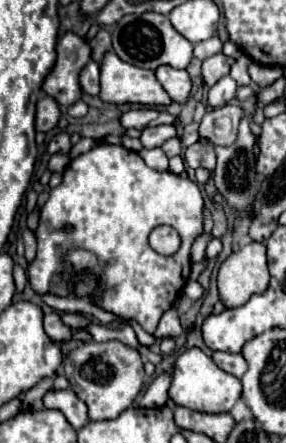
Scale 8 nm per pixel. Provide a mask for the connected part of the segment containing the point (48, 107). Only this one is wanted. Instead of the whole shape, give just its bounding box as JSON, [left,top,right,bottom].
[35,96,61,132]

